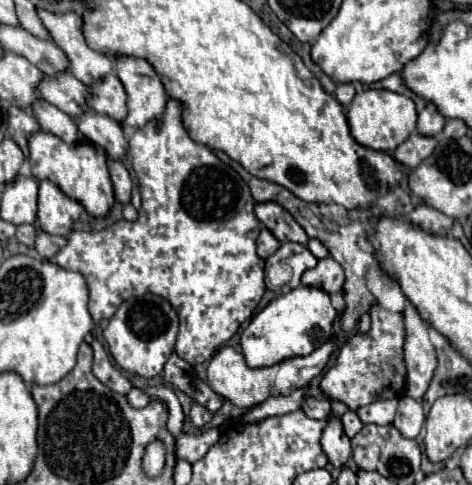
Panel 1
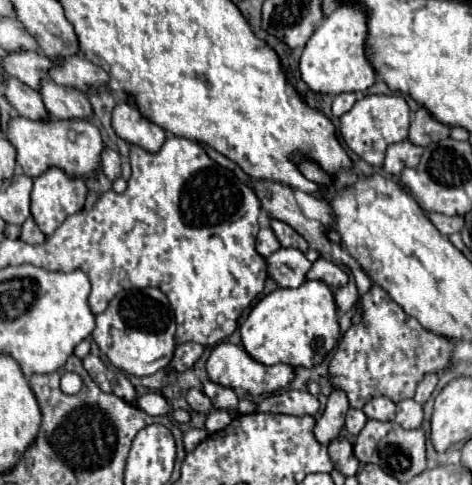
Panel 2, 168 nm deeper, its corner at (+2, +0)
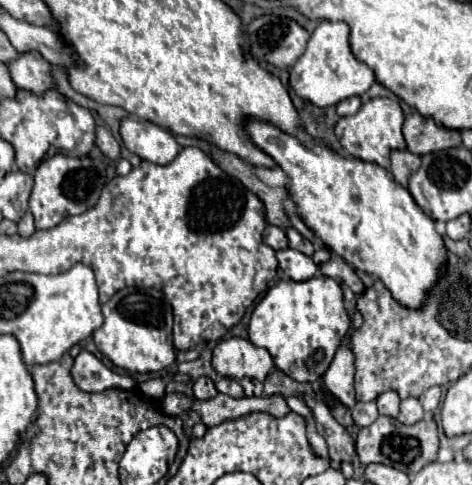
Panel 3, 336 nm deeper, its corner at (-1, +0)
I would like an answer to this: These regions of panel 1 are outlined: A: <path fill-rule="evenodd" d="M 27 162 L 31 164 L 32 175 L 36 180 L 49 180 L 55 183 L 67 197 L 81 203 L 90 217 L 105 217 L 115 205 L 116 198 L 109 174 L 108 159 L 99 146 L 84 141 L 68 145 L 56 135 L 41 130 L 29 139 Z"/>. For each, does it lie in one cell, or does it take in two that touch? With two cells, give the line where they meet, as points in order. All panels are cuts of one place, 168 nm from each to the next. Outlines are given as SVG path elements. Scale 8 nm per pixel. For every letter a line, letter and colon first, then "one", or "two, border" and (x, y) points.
A: one

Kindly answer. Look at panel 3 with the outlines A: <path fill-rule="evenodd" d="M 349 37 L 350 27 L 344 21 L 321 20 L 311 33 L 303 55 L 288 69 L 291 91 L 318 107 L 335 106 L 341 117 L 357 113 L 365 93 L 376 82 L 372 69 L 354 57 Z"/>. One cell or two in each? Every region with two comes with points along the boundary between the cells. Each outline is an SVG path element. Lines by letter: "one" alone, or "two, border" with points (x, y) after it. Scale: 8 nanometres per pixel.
A: two, border (363, 97), (360, 95), (348, 96), (340, 100), (335, 106)

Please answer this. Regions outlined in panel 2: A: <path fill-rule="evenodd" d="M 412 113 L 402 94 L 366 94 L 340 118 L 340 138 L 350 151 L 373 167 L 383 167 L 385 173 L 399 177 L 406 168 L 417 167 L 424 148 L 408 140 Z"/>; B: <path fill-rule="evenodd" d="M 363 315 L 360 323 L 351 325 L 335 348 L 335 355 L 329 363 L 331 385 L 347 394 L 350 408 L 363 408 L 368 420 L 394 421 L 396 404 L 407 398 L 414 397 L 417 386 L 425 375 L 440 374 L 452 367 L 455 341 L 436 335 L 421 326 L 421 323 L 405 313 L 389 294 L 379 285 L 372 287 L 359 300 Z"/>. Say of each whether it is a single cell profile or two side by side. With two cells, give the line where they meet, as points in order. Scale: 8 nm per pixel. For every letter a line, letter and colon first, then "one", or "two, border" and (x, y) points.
A: two, border (407, 140), (392, 142), (385, 149), (382, 166)
B: two, border (395, 404), (387, 396), (382, 395), (371, 398), (363, 408)

